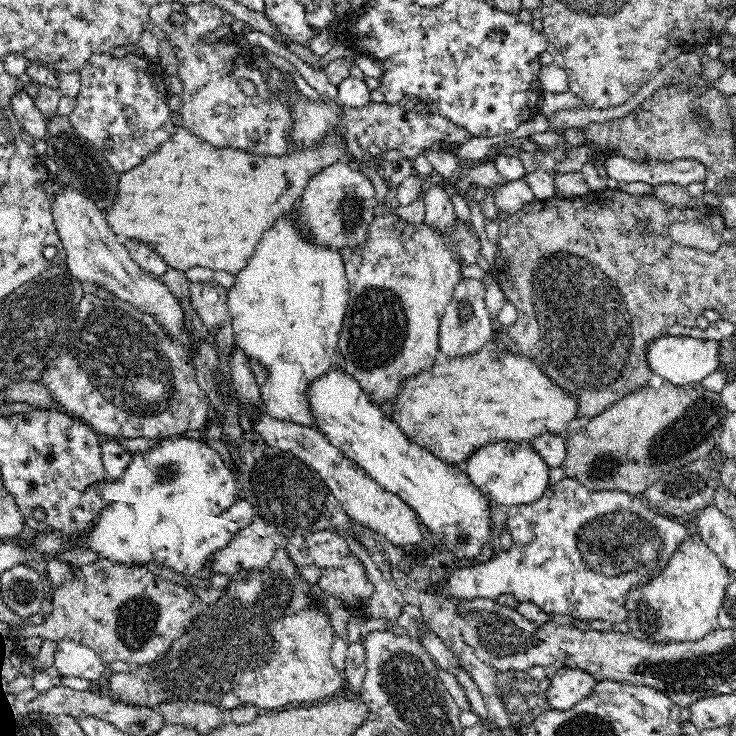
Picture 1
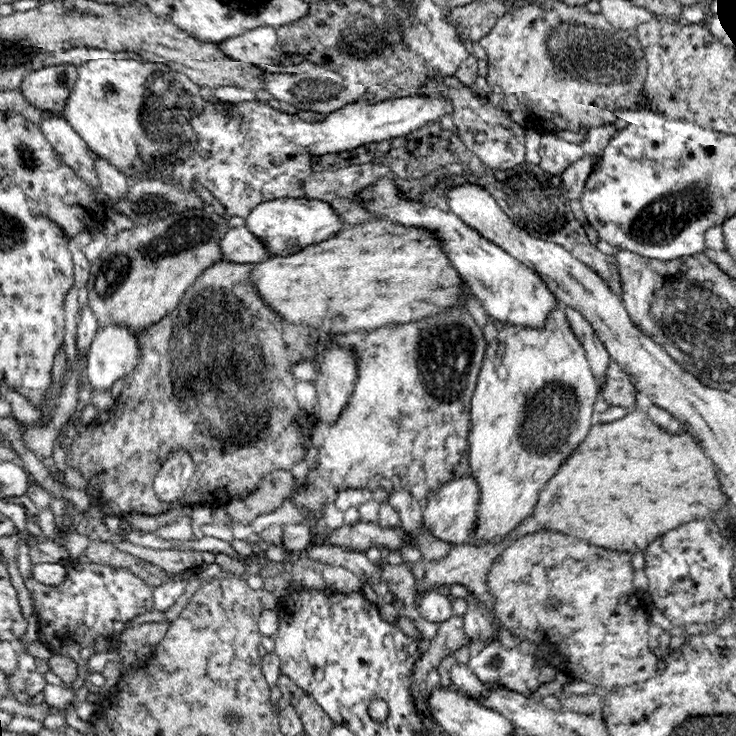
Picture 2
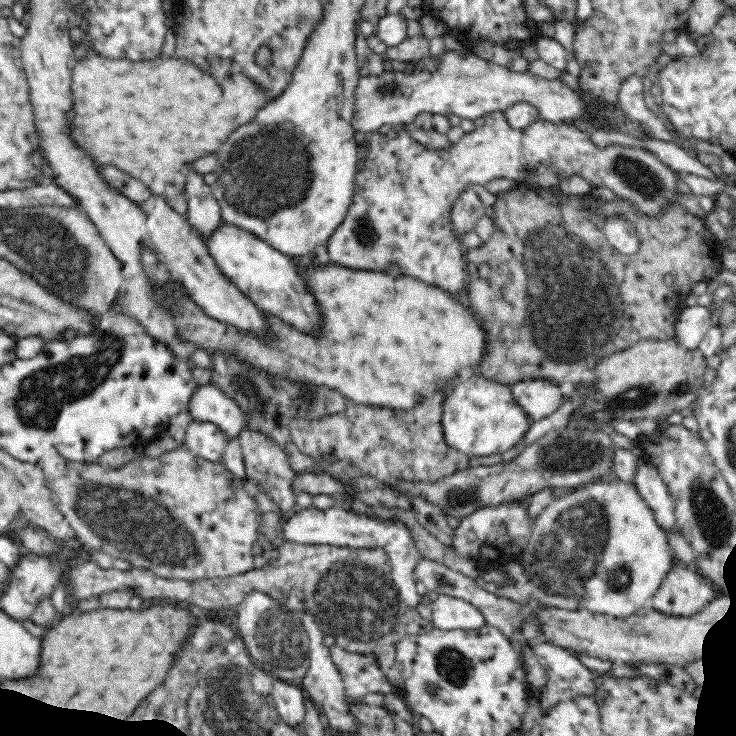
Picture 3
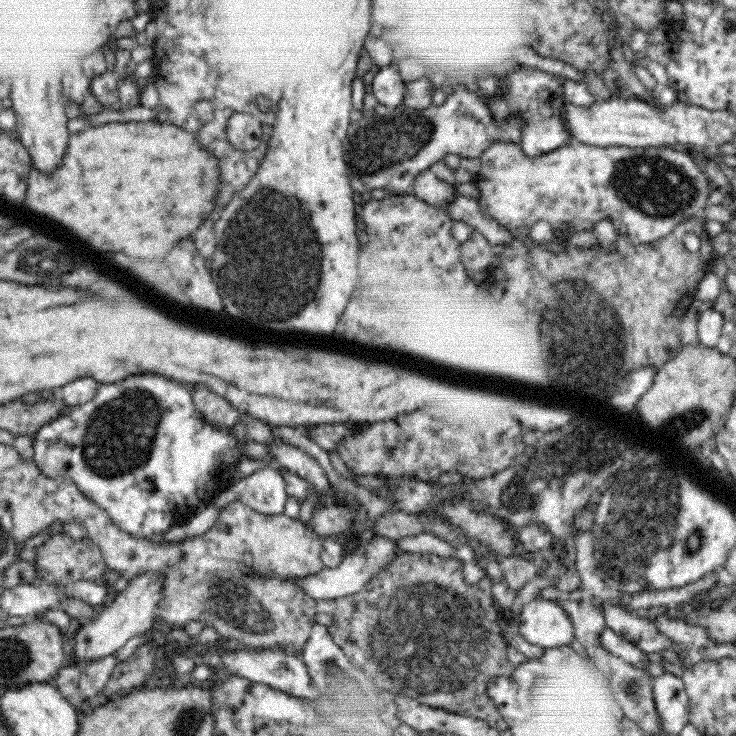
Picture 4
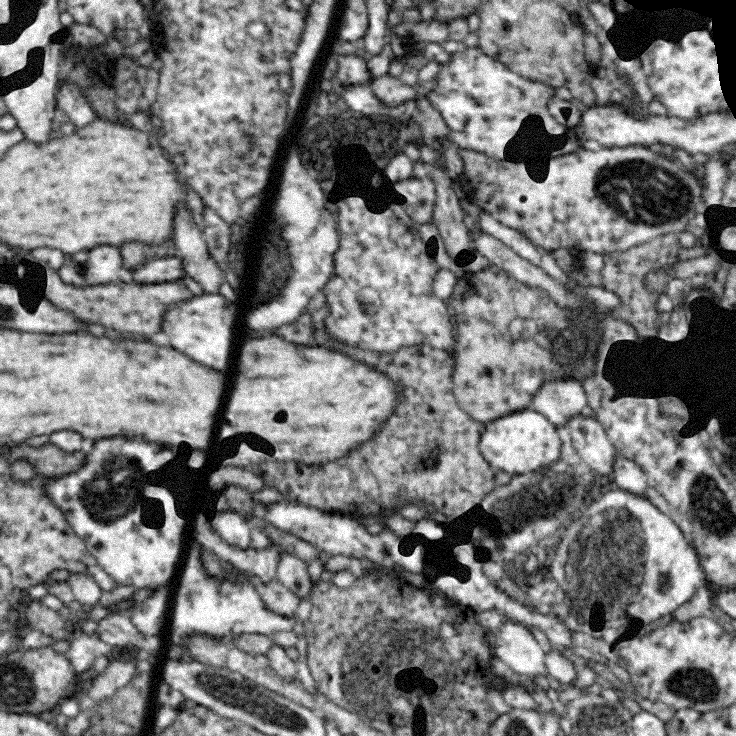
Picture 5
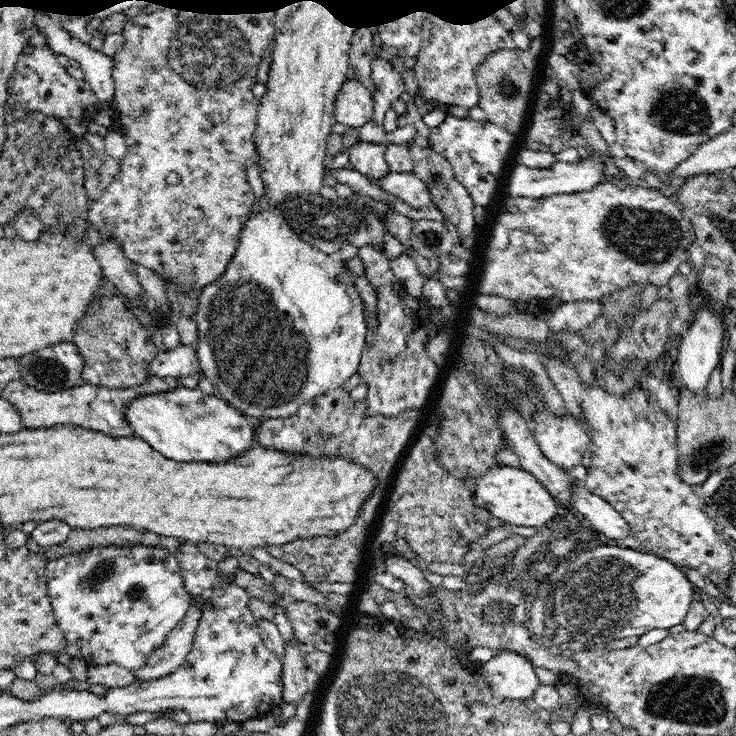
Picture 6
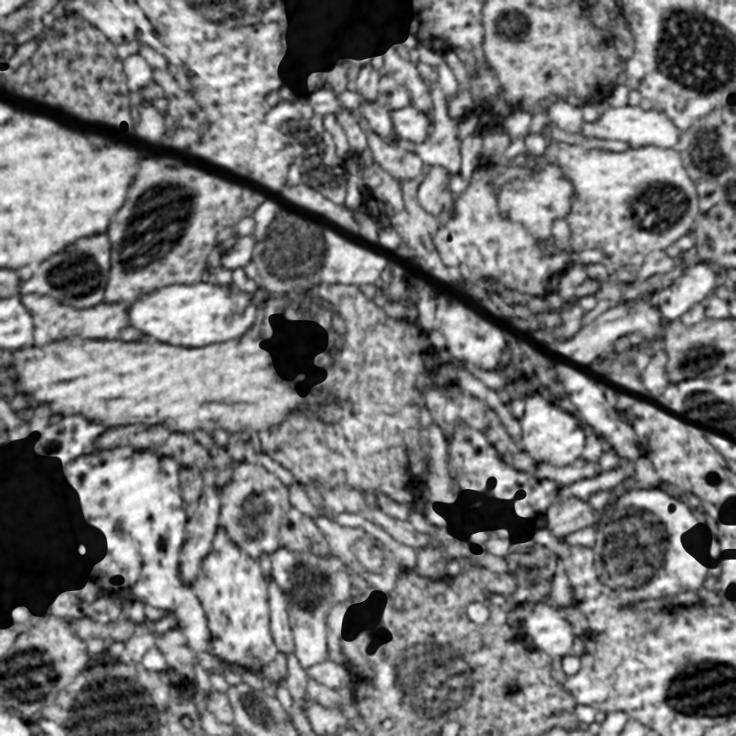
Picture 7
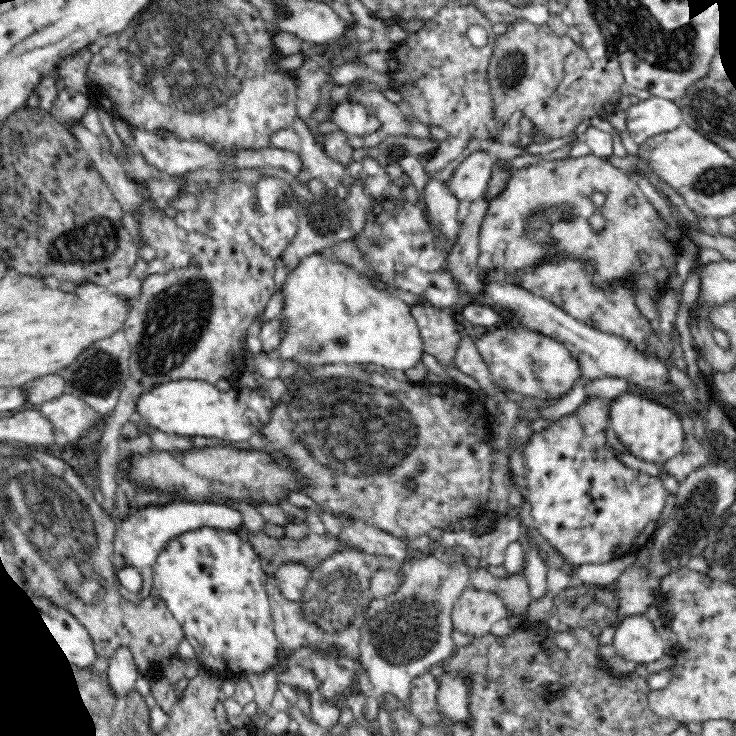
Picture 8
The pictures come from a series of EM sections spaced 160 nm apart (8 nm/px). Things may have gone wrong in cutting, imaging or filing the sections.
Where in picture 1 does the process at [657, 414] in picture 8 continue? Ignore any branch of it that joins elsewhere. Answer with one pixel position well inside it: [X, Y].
[514, 475]

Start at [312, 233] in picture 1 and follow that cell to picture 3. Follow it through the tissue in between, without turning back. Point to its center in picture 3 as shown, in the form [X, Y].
[467, 87]

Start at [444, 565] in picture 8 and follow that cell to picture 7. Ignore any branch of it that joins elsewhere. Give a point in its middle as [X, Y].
[309, 585]

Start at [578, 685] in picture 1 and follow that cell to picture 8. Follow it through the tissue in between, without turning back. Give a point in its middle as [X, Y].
[637, 638]

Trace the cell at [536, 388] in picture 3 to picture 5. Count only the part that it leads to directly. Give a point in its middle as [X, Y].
[560, 401]

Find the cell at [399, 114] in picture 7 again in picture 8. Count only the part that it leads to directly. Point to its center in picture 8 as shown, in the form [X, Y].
[470, 180]

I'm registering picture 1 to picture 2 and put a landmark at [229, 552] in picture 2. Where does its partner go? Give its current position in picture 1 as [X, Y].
[586, 152]

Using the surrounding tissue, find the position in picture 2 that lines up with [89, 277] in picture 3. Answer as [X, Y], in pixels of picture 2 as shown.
[688, 318]

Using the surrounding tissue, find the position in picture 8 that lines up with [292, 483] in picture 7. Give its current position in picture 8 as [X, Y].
[378, 560]

